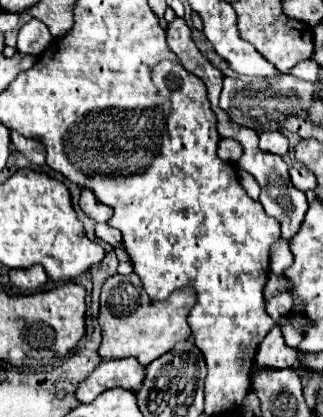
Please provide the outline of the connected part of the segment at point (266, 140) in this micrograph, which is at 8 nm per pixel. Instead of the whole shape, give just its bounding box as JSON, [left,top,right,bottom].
[260,132,288,156]

